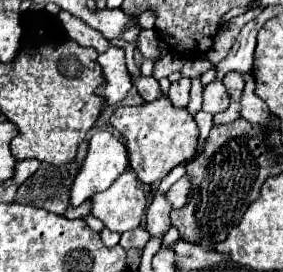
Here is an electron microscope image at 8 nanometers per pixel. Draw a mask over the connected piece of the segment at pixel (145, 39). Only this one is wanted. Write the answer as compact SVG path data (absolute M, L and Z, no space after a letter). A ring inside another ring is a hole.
M155 29L142 30L137 40L137 48L146 59L159 60L162 55L158 47L159 37Z

